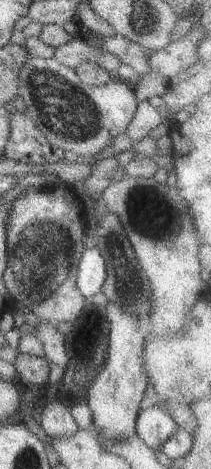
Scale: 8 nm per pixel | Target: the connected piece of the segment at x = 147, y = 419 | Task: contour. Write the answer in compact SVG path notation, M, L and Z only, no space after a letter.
M158 405L139 410L134 424L137 438L152 450L159 450L161 444L178 428Z

